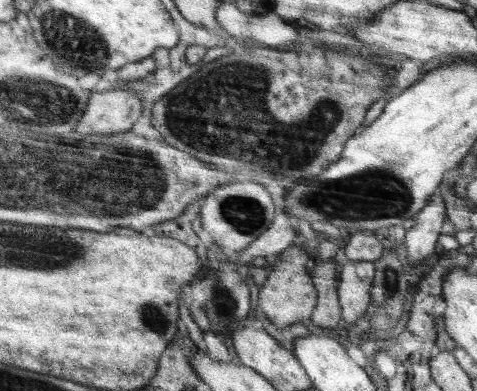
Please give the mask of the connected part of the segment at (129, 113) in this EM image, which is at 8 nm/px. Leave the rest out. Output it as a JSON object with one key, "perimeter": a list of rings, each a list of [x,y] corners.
{"perimeter":[[[109,88],[105,92],[92,93],[90,103],[86,109],[86,115],[79,120],[79,128],[75,128],[81,134],[115,134],[115,132],[130,131],[133,124],[139,120],[144,112],[142,97],[131,90],[119,90]]]}

